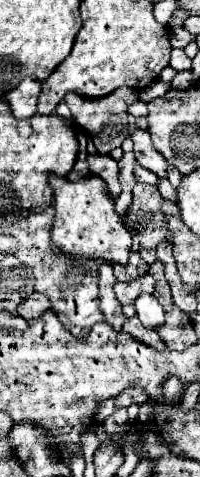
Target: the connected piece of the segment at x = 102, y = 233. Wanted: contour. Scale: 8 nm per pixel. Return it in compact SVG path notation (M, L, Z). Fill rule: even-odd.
M50 176L50 186L54 190L54 226L52 226L52 242L62 252L82 258L102 258L106 262L126 264L132 246L132 232L126 228L124 220L114 210L114 200L102 184L100 176L86 176L78 182L70 182L68 178Z

